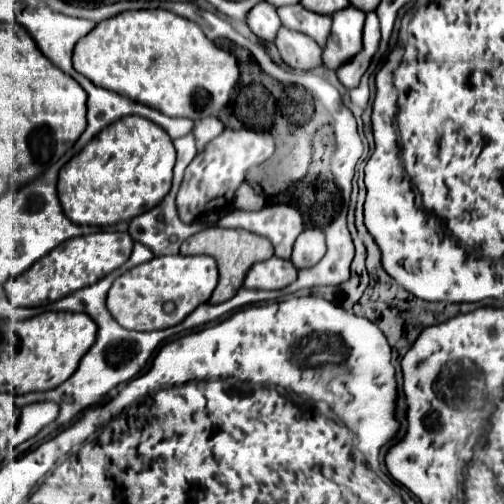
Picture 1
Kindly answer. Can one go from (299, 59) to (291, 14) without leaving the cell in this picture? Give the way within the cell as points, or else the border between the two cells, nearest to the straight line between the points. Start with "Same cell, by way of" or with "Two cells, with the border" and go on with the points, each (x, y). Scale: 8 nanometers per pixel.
Two cells, with the border (282, 26), (290, 31), (297, 31), (307, 35), (323, 48)

